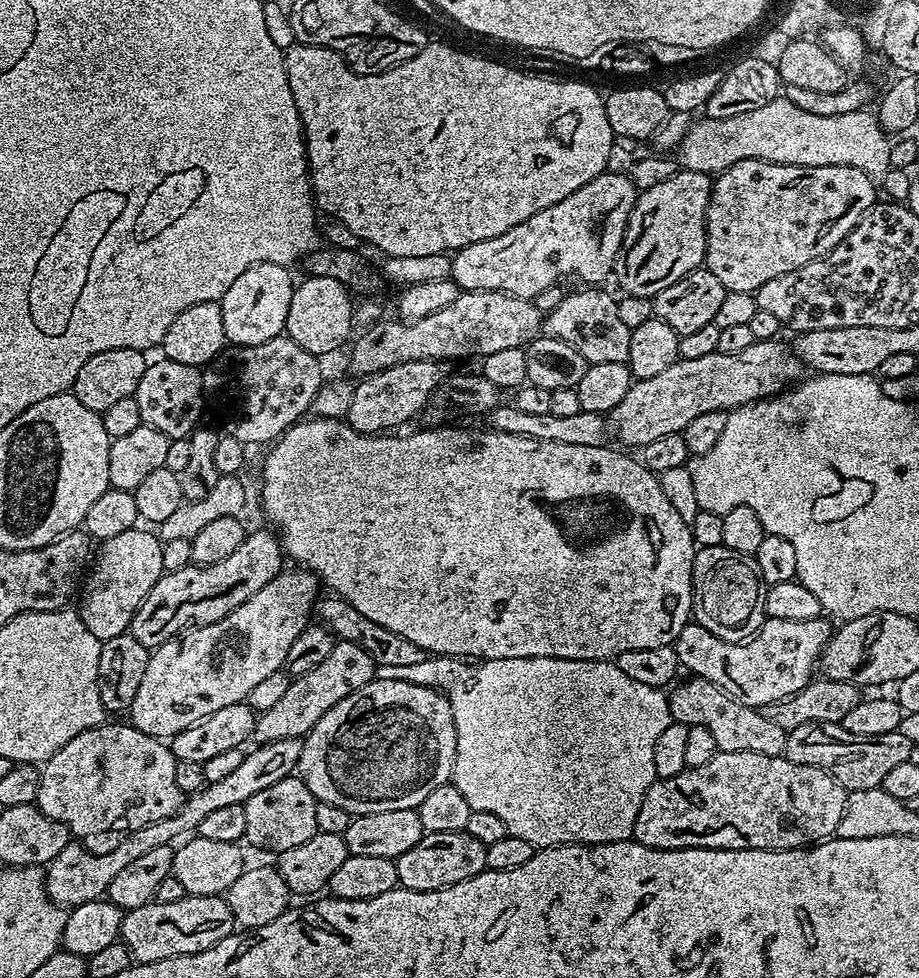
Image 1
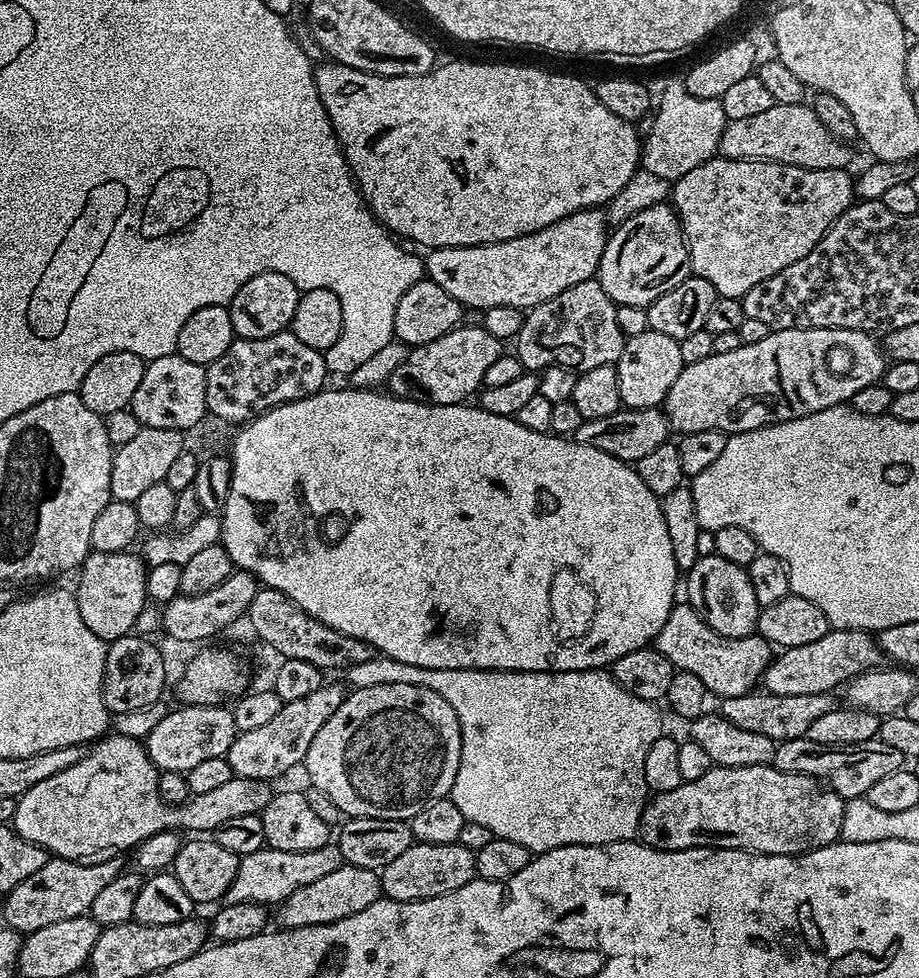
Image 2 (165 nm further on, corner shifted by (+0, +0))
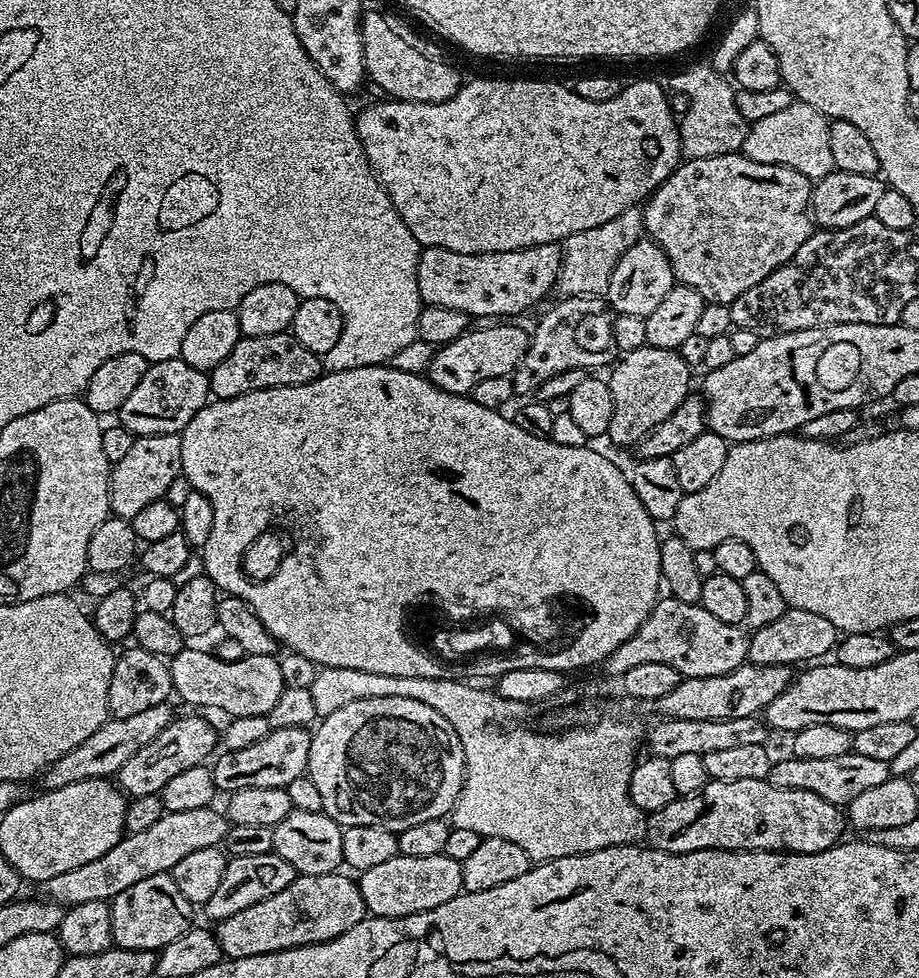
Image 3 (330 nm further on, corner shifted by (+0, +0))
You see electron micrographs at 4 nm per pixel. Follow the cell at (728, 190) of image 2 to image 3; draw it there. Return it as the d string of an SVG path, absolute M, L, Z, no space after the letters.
M724 153L721 156L698 158L697 160L685 159L676 165L675 170L667 176L656 191L648 197L643 205L644 231L666 254L666 258L672 267L673 277L679 283L690 286L702 294L702 298L709 304L727 304L731 306L736 299L750 286L758 286L762 278L766 278L774 270L778 270L787 260L792 260L794 254L810 238L814 231L814 221L811 214L813 181L806 178L806 174L798 174L798 170L790 170L786 166L770 166L762 162L754 162L742 154Z

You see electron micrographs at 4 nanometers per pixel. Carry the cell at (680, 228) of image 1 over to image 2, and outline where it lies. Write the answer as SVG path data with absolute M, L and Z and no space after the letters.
M668 202L649 206L646 210L640 210L634 214L633 217L626 218L626 222L615 225L604 247L598 269L602 290L606 290L613 304L639 308L647 308L662 294L666 294L666 290L674 290L674 286L678 286L678 282L685 280L688 275L690 275L688 244L684 241L684 228L680 225L680 217L677 216L676 209Z

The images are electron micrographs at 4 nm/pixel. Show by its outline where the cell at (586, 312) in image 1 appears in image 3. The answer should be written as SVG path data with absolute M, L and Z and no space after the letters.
M564 296L560 301L541 318L536 324L536 329L531 329L528 338L528 349L526 354L522 354L522 362L511 374L512 390L515 395L521 398L531 397L554 374L562 374L562 370L578 370L586 368L589 370L600 370L605 366L611 365L617 359L618 353L614 342L614 330L612 329L613 313L607 303L600 296Z

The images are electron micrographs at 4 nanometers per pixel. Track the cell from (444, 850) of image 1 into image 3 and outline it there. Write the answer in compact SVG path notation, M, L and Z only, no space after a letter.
M398 854L390 858L390 862L370 866L370 870L359 873L358 883L365 909L373 916L386 918L434 910L434 906L442 906L442 902L450 902L450 898L464 891L460 861L438 854L431 858L410 858Z

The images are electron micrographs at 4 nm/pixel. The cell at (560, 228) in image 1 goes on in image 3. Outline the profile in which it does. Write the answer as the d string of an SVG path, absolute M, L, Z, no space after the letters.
M539 244L522 250L462 254L445 248L425 247L418 262L418 290L425 305L446 306L450 310L462 310L469 318L516 318L519 312L532 308L551 288L557 287L560 278L562 252L555 244Z

